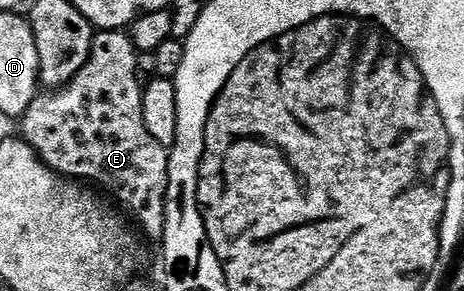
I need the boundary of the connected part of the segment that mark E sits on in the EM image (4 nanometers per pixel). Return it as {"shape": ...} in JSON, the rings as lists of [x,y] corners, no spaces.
{"shape":[[[97,31],[92,37],[92,49],[86,58],[86,66],[78,70],[69,84],[55,89],[51,94],[37,95],[36,100],[30,102],[24,115],[19,117],[19,135],[40,155],[40,161],[46,167],[77,182],[101,184],[106,191],[113,192],[136,215],[141,228],[139,231],[144,231],[150,239],[159,241],[164,235],[166,222],[170,152],[150,135],[150,130],[146,130],[146,121],[142,118],[144,93],[135,74],[137,55],[132,37],[127,31]]]}

